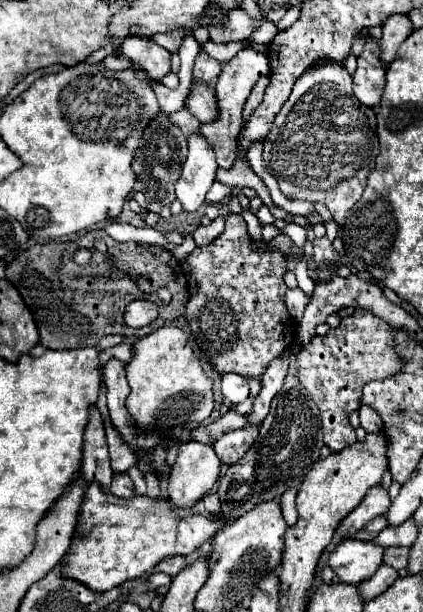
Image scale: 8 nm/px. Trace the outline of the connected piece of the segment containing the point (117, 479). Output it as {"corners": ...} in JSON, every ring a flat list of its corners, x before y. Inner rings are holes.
{"corners":[[114,473,112,477,112,485,110,485,110,491,118,497,134,497,134,485,132,485,132,479,128,477,128,473]]}

